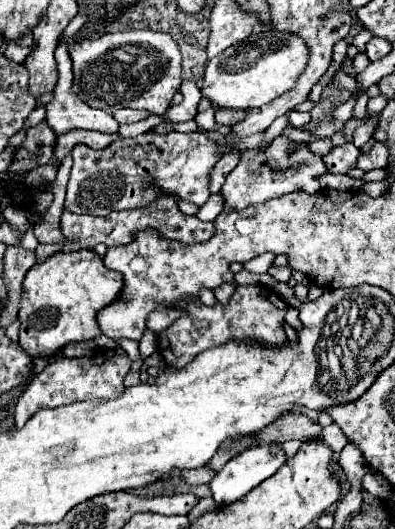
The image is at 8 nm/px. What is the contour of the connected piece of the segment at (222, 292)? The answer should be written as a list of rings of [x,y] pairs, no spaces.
[[[232,281],[232,283],[224,283],[222,287],[216,287],[214,295],[216,295],[216,299],[218,299],[220,303],[228,303],[228,299],[230,299],[232,293],[234,293],[234,289],[236,289],[236,281]]]

